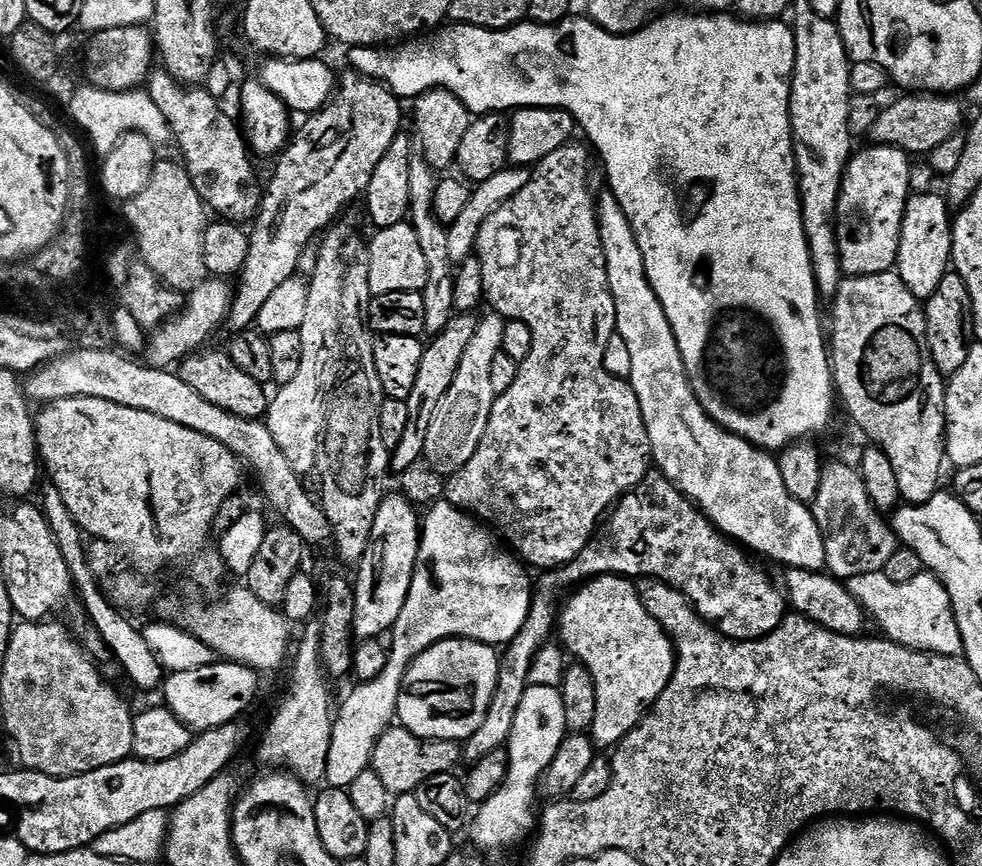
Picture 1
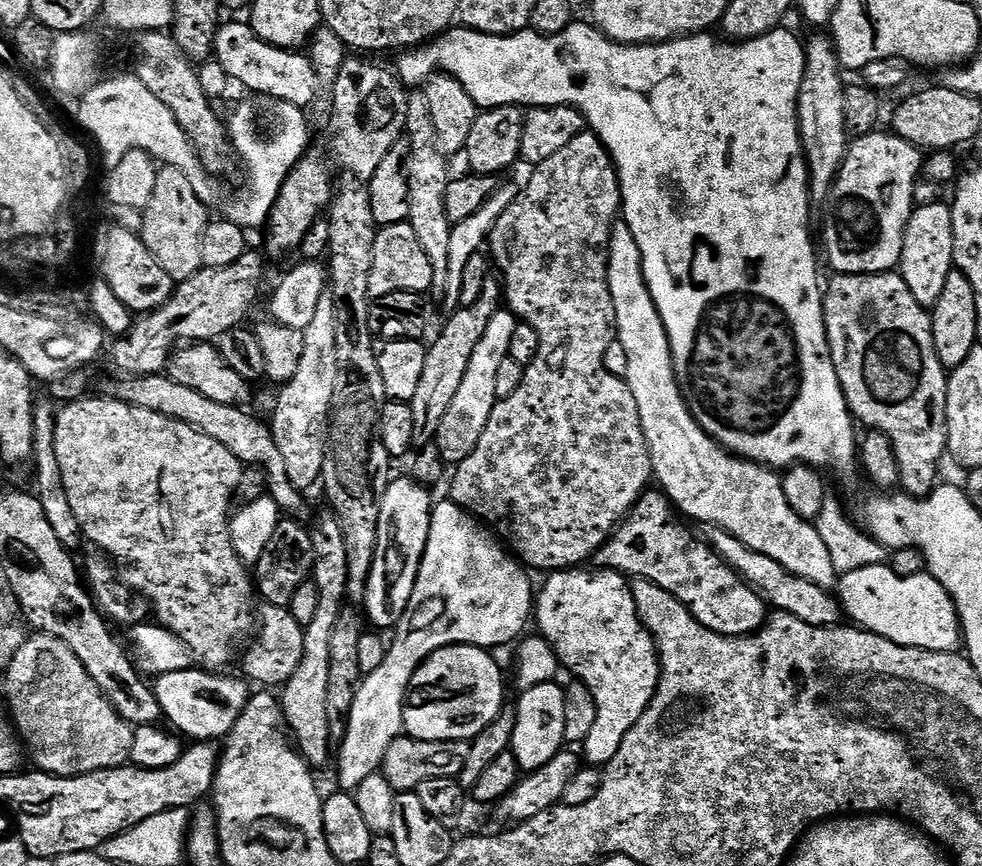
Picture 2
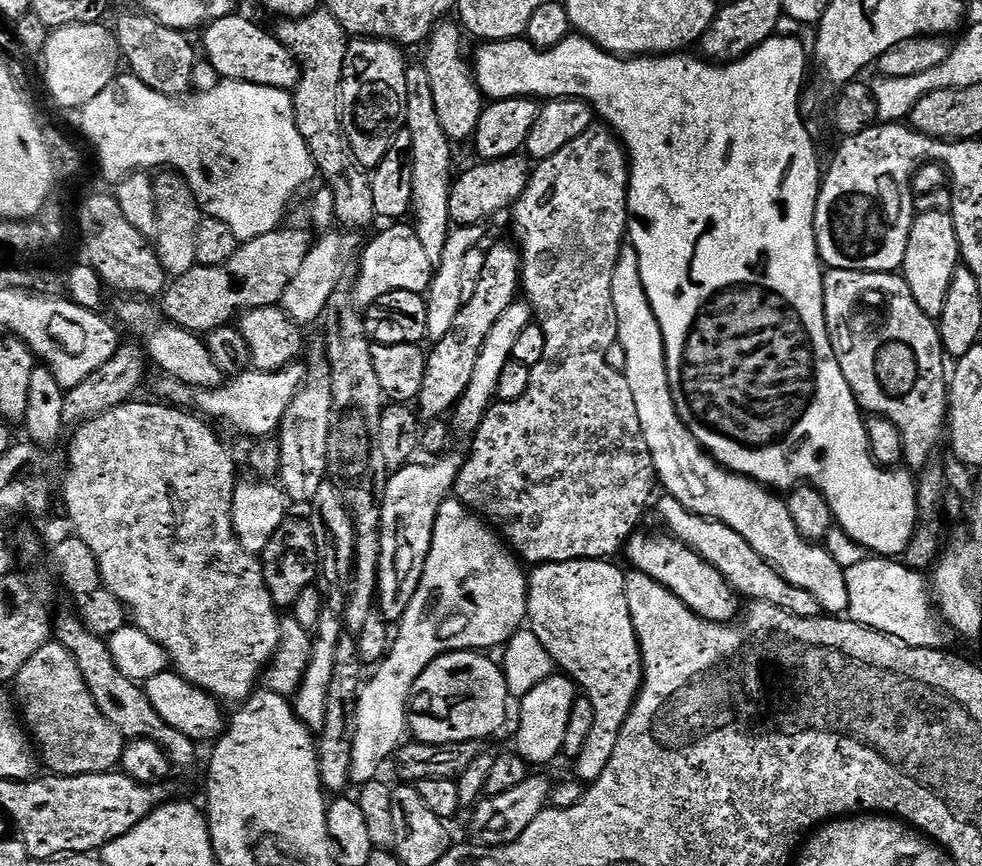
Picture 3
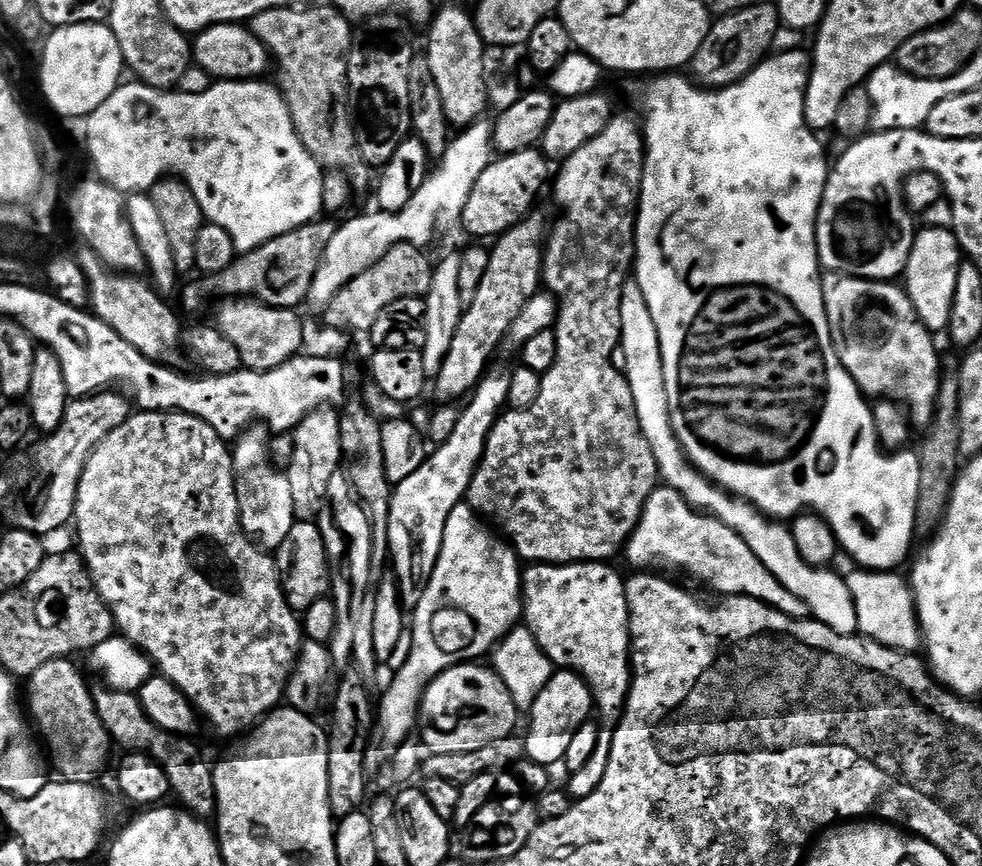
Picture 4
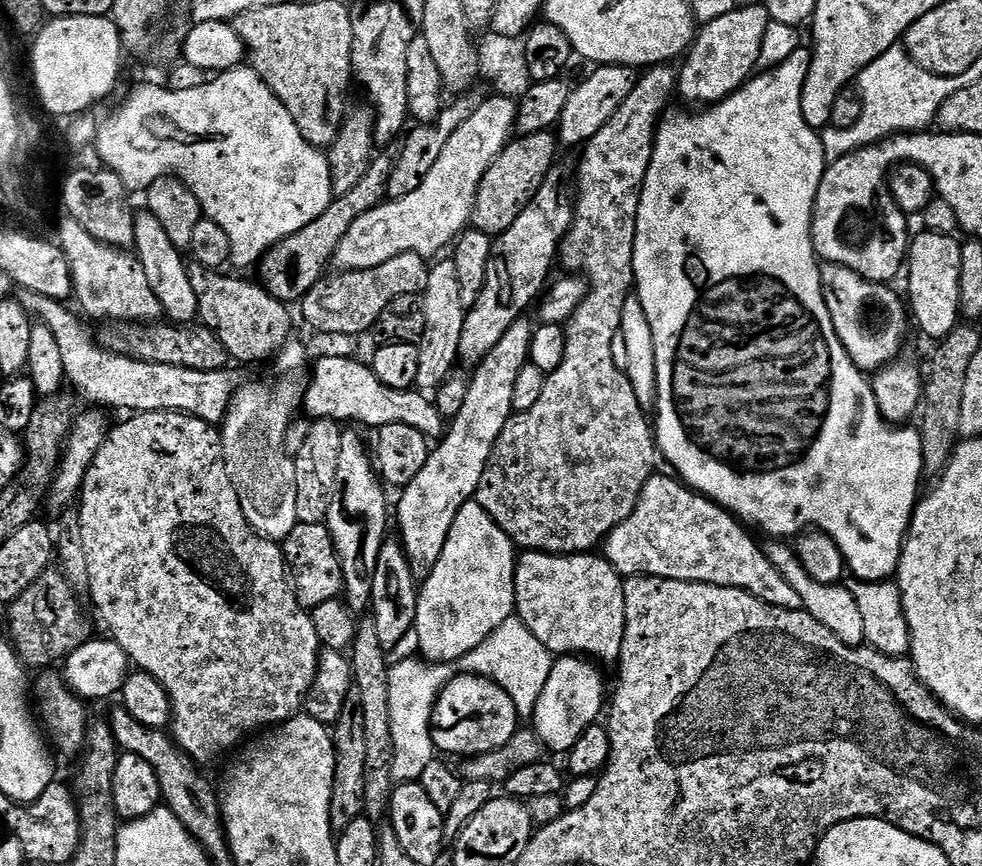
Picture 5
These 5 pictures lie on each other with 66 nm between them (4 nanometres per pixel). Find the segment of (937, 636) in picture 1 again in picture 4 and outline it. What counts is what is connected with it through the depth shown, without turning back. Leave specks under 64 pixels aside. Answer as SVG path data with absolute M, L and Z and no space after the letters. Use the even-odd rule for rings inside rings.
M855 570L847 573L850 594L854 598L854 606L858 614L858 629L867 639L877 640L888 648L896 648L899 652L915 653L922 644L922 633L916 619L916 605L912 599L909 581L904 580L895 571L873 572L871 570Z

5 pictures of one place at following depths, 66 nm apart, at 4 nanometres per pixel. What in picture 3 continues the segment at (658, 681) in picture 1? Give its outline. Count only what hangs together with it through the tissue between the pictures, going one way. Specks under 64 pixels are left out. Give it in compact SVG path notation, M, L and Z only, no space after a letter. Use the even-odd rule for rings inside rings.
M571 560L557 564L537 564L528 576L528 615L526 624L530 631L546 646L553 665L573 681L581 693L594 706L594 726L585 746L574 760L575 779L595 782L606 770L606 762L618 746L618 734L634 706L640 687L644 685L644 663L640 657L640 643L626 606L625 573L619 572L608 560Z

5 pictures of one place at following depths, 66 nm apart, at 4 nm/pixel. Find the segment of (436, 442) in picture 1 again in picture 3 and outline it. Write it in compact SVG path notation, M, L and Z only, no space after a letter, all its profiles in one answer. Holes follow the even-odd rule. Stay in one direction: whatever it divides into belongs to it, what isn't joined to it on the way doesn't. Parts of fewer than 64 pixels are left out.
M517 302L510 306L510 310L506 310L502 314L502 318L498 318L498 322L494 322L490 334L486 334L482 354L478 354L478 362L474 365L470 386L466 386L462 398L451 413L450 428L455 435L457 432L458 435L468 438L478 430L485 414L494 403L494 397L498 390L498 378L502 378L502 369L506 366L506 362L512 359L514 342L518 342L518 334L522 334L522 330L526 330L526 326L533 323L533 320L532 305L527 302Z

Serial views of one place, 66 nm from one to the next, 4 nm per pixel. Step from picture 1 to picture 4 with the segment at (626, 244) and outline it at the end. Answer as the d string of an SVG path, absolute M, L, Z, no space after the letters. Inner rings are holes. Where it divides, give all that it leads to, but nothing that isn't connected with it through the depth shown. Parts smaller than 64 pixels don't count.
M625 283L620 290L619 309L621 311L622 330L620 331L620 346L624 348L626 368L623 373L627 378L631 394L634 395L635 413L638 414L640 432L650 443L654 453L654 462L658 462L660 480L667 487L678 490L682 498L691 508L713 516L718 522L730 526L750 550L802 602L806 602L811 619L830 626L832 630L843 636L854 636L858 632L858 614L854 606L854 598L850 594L850 586L843 575L831 572L831 567L815 568L807 564L798 554L798 546L794 546L791 527L771 516L766 516L740 497L732 495L719 488L717 484L707 480L681 450L681 444L673 432L670 422L669 403L666 399L665 382L662 378L661 350L658 342L657 327L646 306L646 298L639 284Z

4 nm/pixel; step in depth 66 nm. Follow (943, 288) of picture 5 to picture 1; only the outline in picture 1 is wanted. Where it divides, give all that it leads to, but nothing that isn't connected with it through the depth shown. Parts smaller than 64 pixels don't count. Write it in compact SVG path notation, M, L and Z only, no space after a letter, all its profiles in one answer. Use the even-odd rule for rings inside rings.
M935 191L920 195L909 195L904 211L904 221L900 224L900 245L896 248L895 271L900 273L916 299L926 302L938 290L938 282L950 270L952 260L952 236L954 240L954 216L943 195L935 196Z

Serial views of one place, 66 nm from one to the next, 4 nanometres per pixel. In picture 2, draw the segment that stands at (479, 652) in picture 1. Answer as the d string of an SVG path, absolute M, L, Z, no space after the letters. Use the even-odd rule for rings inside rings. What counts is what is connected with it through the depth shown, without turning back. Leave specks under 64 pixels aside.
M455 644L438 650L414 674L404 697L404 732L419 740L467 740L472 741L500 712L505 711L504 676L496 665L491 651L476 648L472 644Z

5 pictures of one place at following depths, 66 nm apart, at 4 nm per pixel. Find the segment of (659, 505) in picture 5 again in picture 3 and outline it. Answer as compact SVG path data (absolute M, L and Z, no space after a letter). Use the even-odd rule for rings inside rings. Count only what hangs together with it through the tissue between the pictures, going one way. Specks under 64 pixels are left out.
M665 495L663 499L660 504L660 520L665 524L663 527L708 562L726 582L730 582L732 589L739 592L741 597L752 602L773 604L783 612L789 612L798 618L814 620L821 615L822 609L818 598L814 598L814 594L806 594L806 590L798 590L798 586L790 586L790 582L786 582L782 574L771 568L757 554L754 546L750 546L750 542L742 538L742 534L734 534L734 530L730 530L730 526L722 522L708 520L705 516L686 510L682 502L678 502L670 495Z

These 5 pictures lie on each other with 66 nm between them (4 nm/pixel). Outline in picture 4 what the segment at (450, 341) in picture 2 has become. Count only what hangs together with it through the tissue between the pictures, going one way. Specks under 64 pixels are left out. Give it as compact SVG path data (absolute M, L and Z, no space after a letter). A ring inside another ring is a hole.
M529 214L509 230L502 233L495 241L496 245L490 248L490 266L486 266L486 275L478 286L478 294L474 294L474 302L470 302L464 312L460 315L458 330L454 330L454 342L450 342L450 350L446 353L446 358L434 378L436 384L436 396L440 402L456 402L456 399L465 392L471 393L479 384L480 379L490 367L492 355L496 352L496 347L505 341L506 335L514 318L518 316L522 306L530 302L536 293L542 288L542 265L544 263L543 247L546 243L546 224L537 214Z

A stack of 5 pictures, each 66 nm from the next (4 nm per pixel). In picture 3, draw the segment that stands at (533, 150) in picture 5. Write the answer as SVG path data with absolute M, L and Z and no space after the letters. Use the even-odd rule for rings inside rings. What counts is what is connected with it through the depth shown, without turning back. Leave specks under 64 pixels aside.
M520 154L507 156L501 160L476 162L473 168L466 169L461 176L459 173L453 179L450 190L450 218L453 225L461 228L475 224L483 225L484 220L490 219L491 216L504 211L507 213L522 198L528 186L529 175L529 161Z

